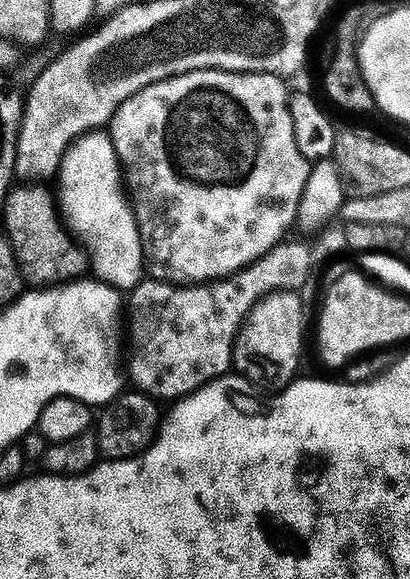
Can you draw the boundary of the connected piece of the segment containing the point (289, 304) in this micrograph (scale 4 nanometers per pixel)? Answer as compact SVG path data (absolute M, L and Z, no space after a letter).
M276 293L268 296L252 314L241 332L241 342L235 352L235 367L240 376L256 385L287 385L300 374L303 342L307 339L307 311L298 298L300 296L295 293Z

